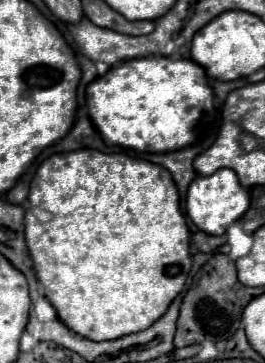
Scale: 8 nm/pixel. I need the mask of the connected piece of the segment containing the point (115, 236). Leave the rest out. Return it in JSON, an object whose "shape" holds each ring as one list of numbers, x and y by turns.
{"shape":[[79,149,71,153,57,153,51,155,47,161,41,163,37,169,31,191,27,198,25,213,25,241,33,259,33,267,37,273,39,283,45,289,45,297,55,307,59,321,63,321,71,331,77,335,91,339,91,341,107,341,117,339,123,335,131,335,137,331,143,331,151,327,169,307,169,303,181,293,185,287,189,269,191,269,191,253,189,253,189,229,187,221,179,207,179,193,171,179,171,173,155,163,149,163,145,159,135,159,125,153,101,153,95,149]]}

